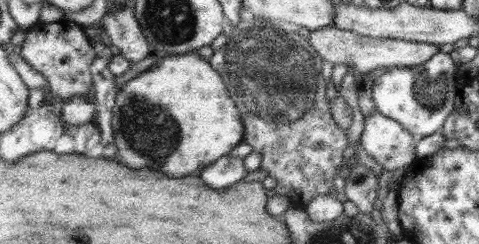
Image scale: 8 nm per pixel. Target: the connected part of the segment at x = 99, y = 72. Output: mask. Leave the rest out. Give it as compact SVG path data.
M107 43L106 52L96 59L92 64L94 99L97 105L96 124L102 132L101 143L111 144L115 141L112 120L114 117L114 107L119 93L117 86L118 75L111 72L109 65L117 53L116 48Z

